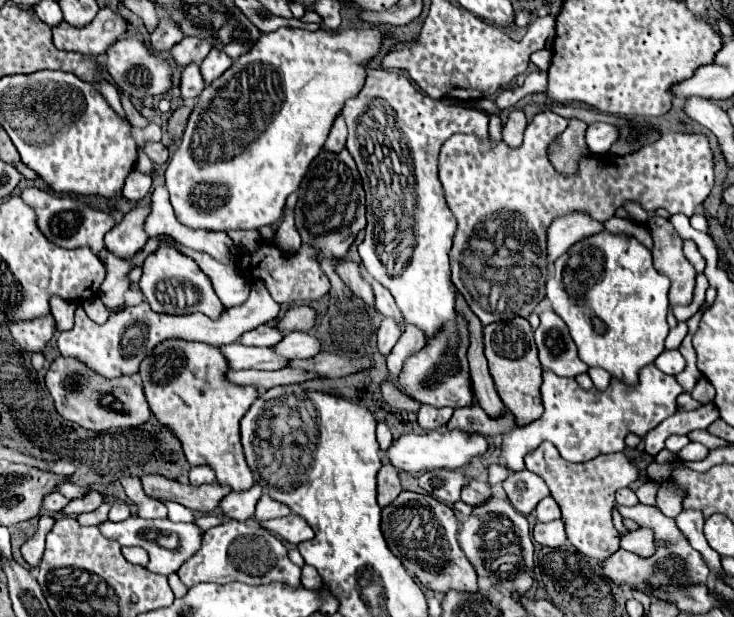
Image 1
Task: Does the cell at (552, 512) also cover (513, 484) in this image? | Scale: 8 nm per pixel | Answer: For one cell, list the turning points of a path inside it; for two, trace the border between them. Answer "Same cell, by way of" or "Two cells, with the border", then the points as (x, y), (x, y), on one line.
Two cells, with the border (534, 513), (536, 506), (538, 505), (538, 502), (540, 502), (540, 500), (543, 500), (544, 498), (547, 498), (549, 495)

